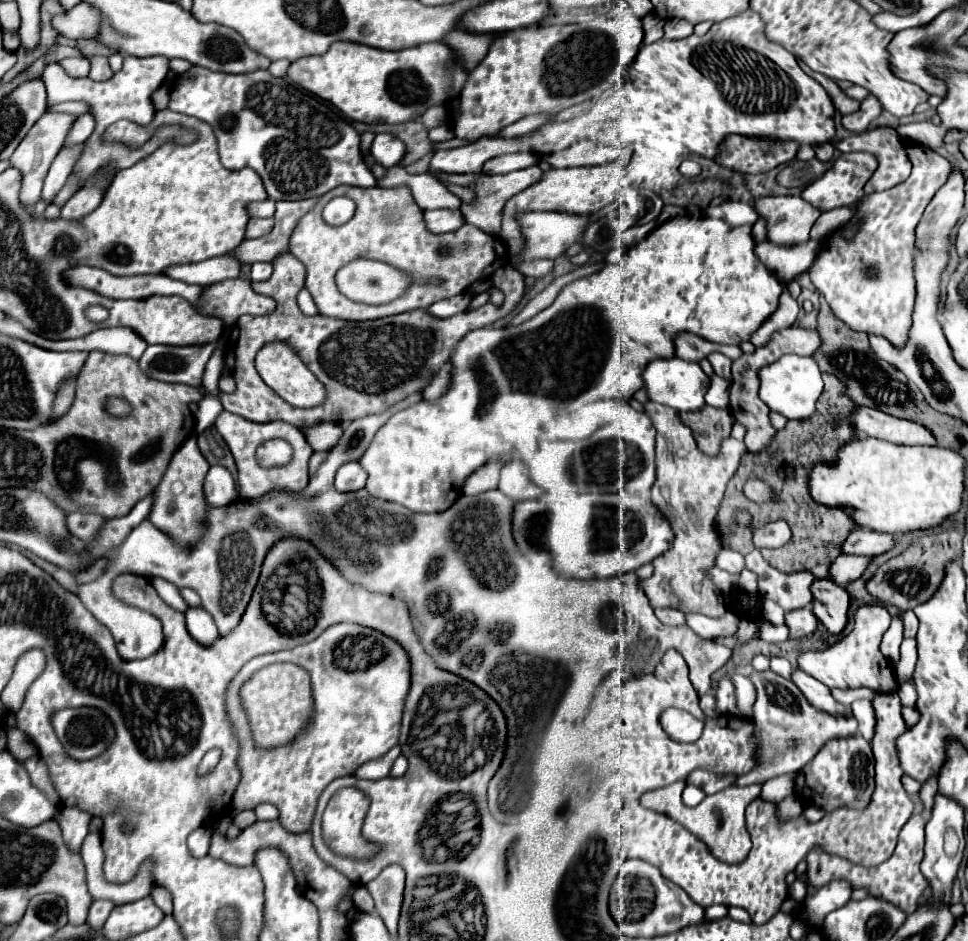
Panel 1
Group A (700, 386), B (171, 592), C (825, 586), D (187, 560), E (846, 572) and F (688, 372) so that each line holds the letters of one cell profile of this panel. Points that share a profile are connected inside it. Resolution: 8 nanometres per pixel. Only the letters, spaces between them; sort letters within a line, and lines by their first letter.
A F
B
C
D
E

